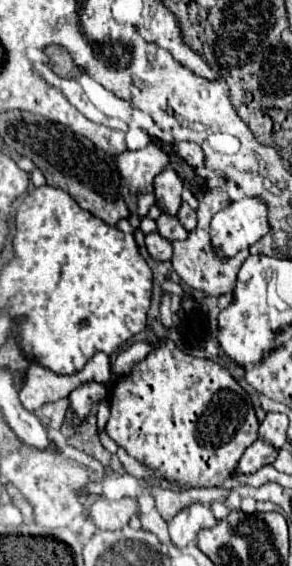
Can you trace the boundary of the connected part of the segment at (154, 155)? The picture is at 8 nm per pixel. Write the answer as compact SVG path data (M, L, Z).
M149 144L137 152L121 152L117 156L119 174L125 180L125 186L131 194L145 194L153 188L153 178L169 164L169 156L157 146Z

